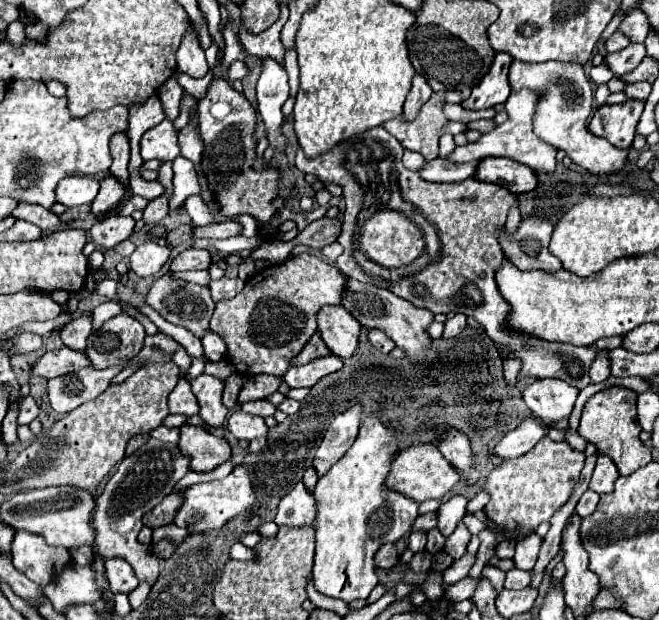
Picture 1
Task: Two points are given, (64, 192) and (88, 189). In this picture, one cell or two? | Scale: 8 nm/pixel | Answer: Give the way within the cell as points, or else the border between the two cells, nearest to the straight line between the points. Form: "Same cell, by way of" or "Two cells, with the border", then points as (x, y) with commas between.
Same cell, by way of (76, 195)

